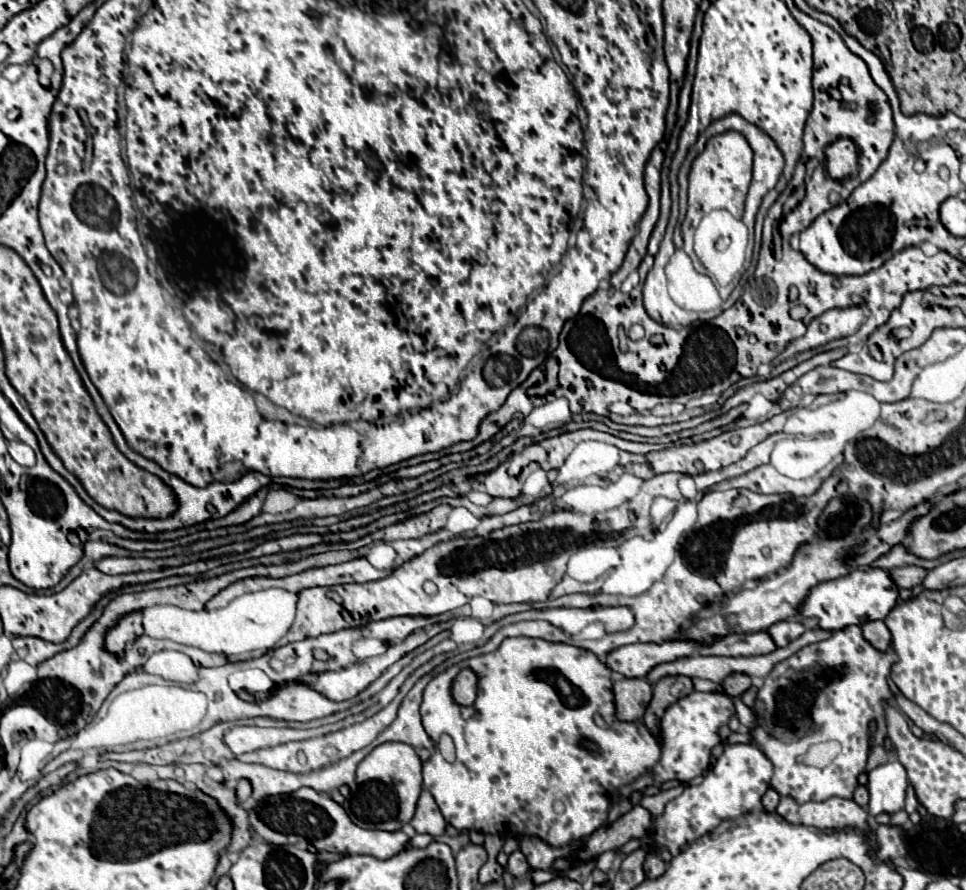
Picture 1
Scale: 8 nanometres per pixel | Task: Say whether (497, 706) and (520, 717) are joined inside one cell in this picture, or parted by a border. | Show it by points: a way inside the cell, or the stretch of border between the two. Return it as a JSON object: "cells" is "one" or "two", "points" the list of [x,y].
{"cells":"one","points":[[508,714]]}

